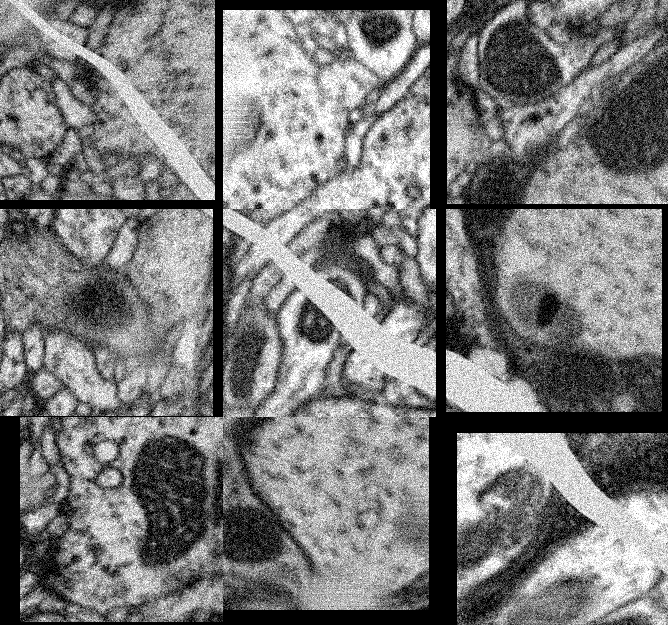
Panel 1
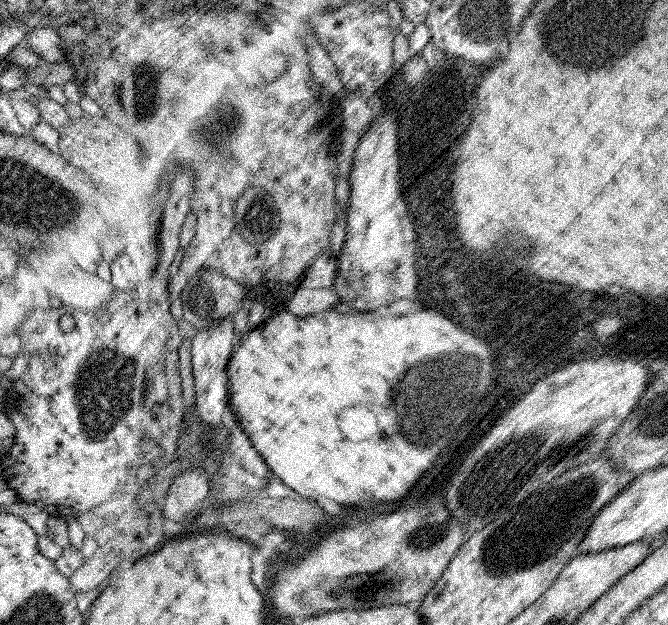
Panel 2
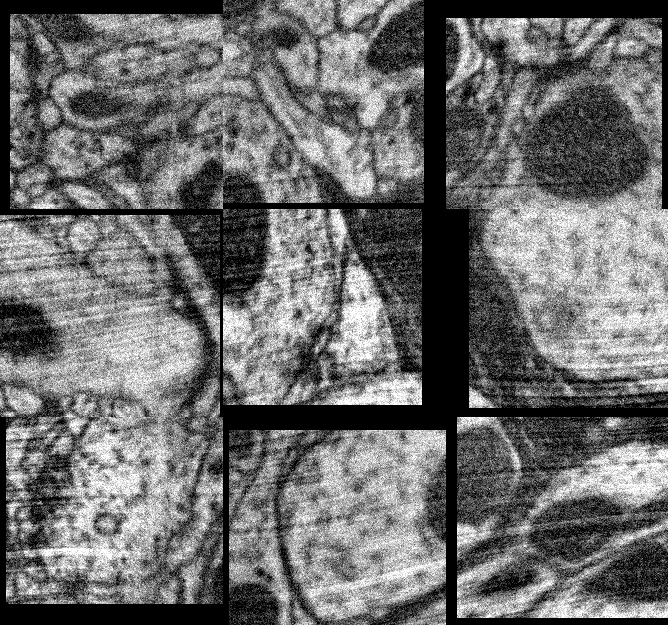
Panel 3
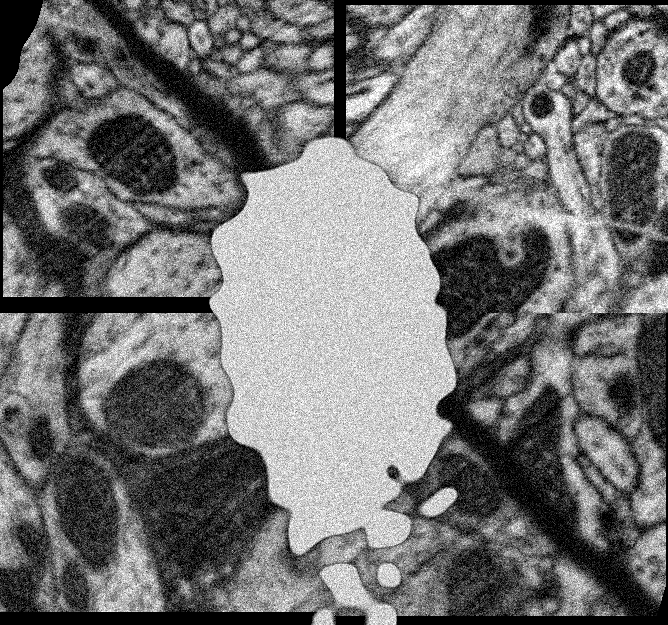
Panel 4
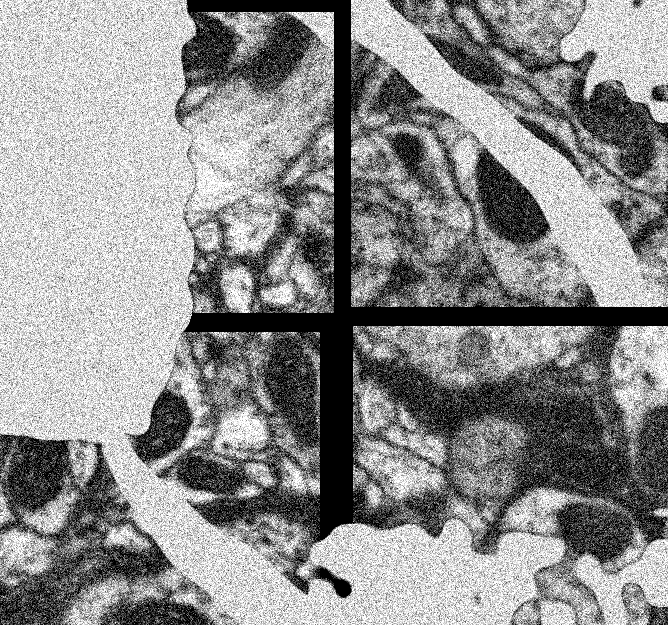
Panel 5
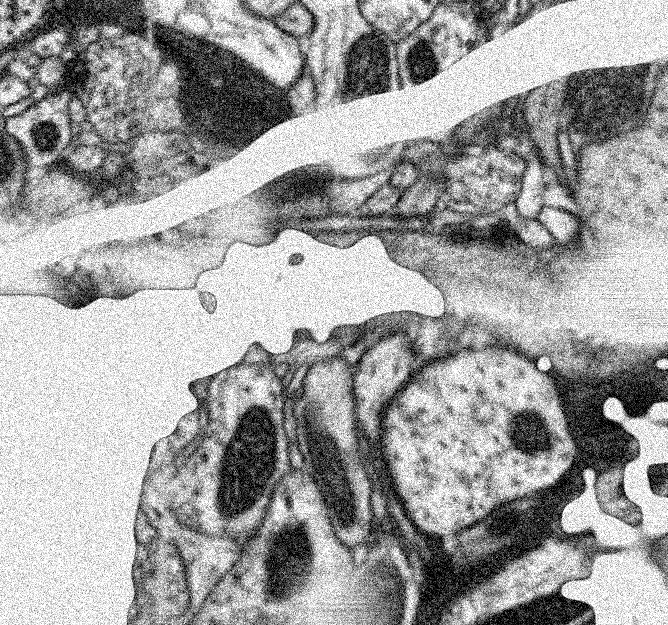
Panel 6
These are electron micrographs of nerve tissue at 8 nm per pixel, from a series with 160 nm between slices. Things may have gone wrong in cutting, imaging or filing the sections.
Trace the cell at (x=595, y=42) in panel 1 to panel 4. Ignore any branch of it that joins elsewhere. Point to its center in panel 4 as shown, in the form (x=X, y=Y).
(x=525, y=457)

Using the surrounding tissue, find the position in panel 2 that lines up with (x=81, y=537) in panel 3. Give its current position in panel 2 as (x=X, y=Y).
(x=73, y=460)

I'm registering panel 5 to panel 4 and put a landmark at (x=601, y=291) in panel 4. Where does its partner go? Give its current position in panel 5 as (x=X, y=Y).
(x=26, y=586)

